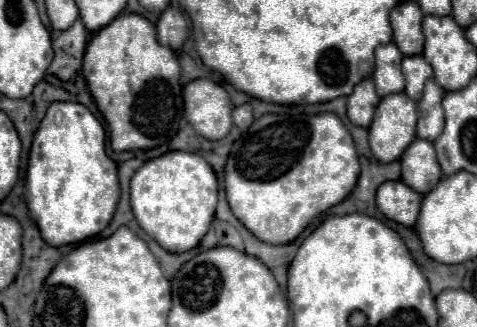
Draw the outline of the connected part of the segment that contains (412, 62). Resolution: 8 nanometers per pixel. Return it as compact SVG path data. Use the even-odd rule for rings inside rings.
M406 56L402 60L402 72L406 78L406 94L412 100L420 100L424 82L432 78L432 66L424 60L424 56Z

